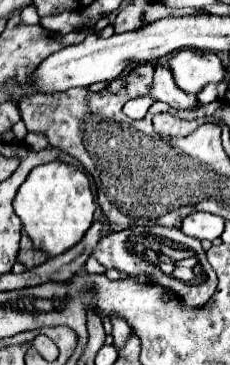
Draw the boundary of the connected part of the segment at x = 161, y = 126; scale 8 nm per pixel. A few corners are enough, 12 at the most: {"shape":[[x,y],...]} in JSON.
{"shape":[[170,113],[154,115],[154,129],[166,137],[184,137],[204,124]]}

